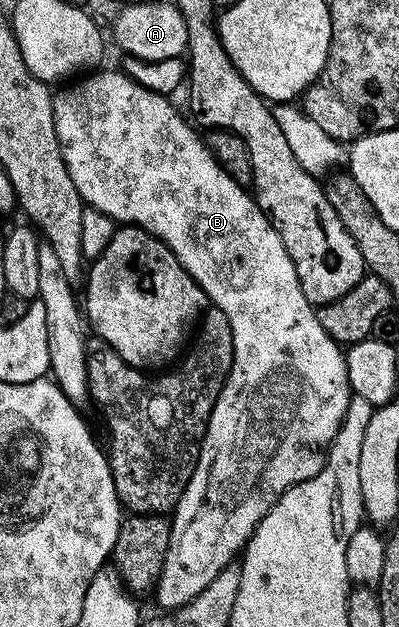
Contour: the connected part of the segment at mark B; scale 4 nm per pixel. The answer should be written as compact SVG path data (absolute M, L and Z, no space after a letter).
M92 72L92 77L71 85L68 89L56 92L53 97L53 119L57 139L61 147L61 155L65 159L65 167L69 167L69 179L73 179L73 187L81 195L84 206L105 211L115 222L124 225L139 225L146 233L152 233L160 237L164 243L171 248L173 255L189 271L189 275L203 289L208 302L214 308L225 311L225 319L229 319L229 327L233 331L233 367L231 374L227 376L227 382L223 385L221 395L211 412L211 418L207 424L207 430L203 436L203 442L199 448L199 462L193 471L193 479L183 489L183 494L178 503L175 504L173 516L170 518L171 538L169 539L169 551L165 551L165 563L161 567L159 583L153 590L153 597L159 600L160 610L174 611L183 605L188 605L221 571L226 565L232 564L247 548L253 531L269 515L269 511L285 495L285 491L294 485L300 485L305 479L313 479L321 471L325 460L325 450L330 446L331 441L337 435L341 423L345 419L345 411L349 407L351 398L351 384L347 374L347 358L339 342L334 341L329 334L321 327L317 316L316 306L306 301L305 293L301 283L298 281L297 271L293 267L293 259L289 259L289 251L285 251L285 243L281 243L281 235L271 225L270 219L261 211L254 196L247 193L223 170L223 165L218 156L211 152L206 140L191 130L192 122L186 116L182 117L168 98L162 93L154 93L129 79L126 73Z

